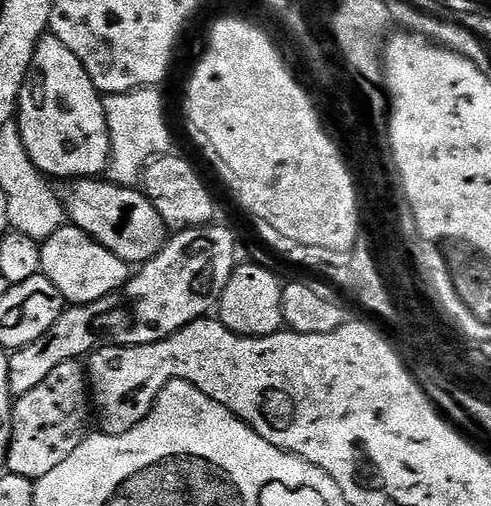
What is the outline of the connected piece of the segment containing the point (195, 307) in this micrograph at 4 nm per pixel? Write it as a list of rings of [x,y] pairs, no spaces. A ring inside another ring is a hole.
[[[214,222],[174,231],[166,239],[163,250],[159,250],[159,254],[155,254],[155,258],[146,264],[140,265],[123,289],[123,296],[133,303],[133,325],[122,334],[120,343],[125,346],[147,346],[183,330],[183,326],[191,322],[206,319],[216,309],[223,290],[227,290],[227,282],[231,282],[231,274],[238,263],[237,240],[227,225]]]

